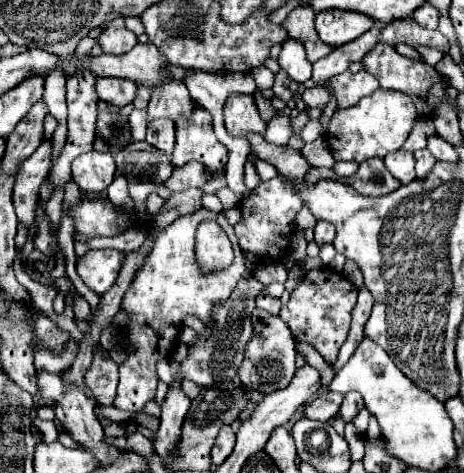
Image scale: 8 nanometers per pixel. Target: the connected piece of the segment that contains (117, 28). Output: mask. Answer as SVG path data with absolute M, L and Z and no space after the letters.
M117 17L111 23L107 23L107 29L99 37L99 43L103 53L122 55L130 51L131 47L135 47L137 35L125 27L123 17Z

